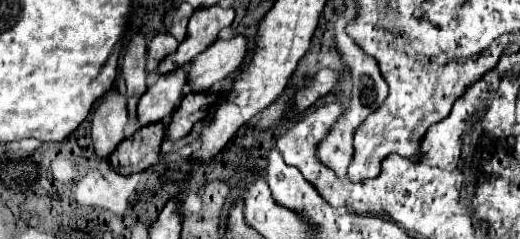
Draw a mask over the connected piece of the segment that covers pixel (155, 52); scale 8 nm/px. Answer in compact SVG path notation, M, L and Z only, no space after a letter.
M157 34L147 48L147 72L155 74L155 68L159 66L163 56L167 56L169 52L175 52L177 46L179 42L171 34Z

